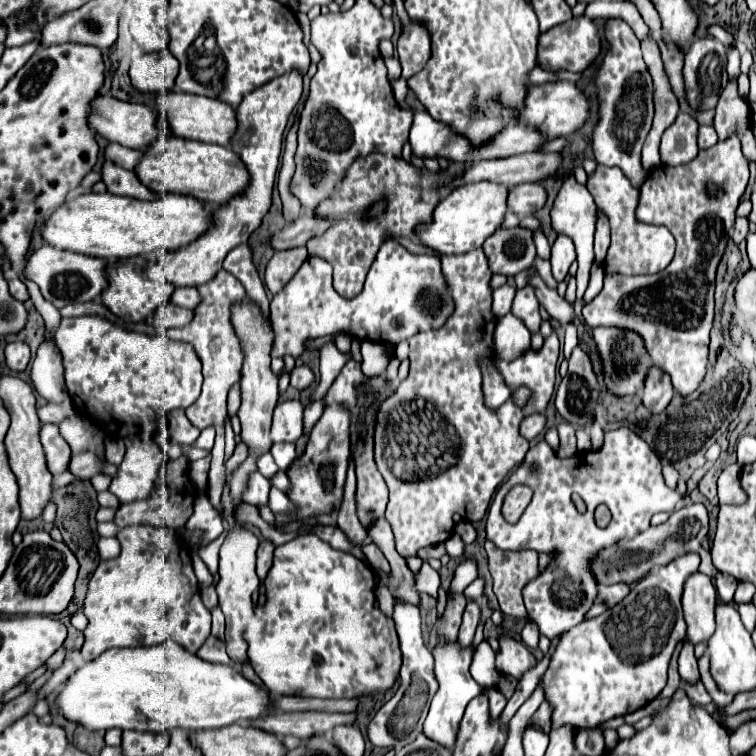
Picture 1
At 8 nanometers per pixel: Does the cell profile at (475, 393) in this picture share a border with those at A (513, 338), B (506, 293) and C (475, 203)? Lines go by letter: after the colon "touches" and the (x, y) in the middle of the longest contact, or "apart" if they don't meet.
A: touches (496, 349)
B: touches (491, 305)
C: touches (461, 253)

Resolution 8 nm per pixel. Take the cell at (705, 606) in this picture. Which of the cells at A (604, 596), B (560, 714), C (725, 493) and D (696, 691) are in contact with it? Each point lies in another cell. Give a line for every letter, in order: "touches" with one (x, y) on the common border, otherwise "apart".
A: apart
B: touches (682, 607)
C: apart
D: apart

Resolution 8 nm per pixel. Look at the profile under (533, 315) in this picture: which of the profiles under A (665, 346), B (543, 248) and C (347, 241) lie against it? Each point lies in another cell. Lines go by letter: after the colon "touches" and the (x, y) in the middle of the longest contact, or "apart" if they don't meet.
A: apart
B: apart
C: apart

